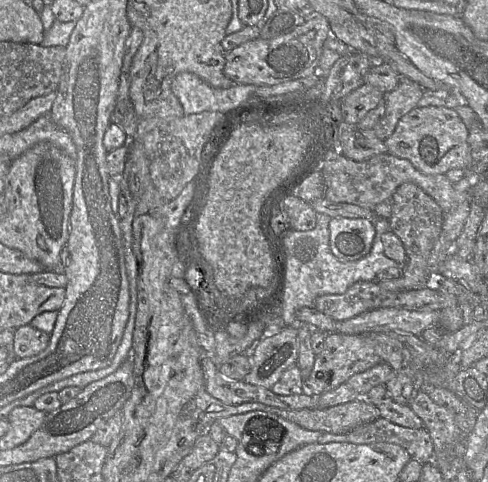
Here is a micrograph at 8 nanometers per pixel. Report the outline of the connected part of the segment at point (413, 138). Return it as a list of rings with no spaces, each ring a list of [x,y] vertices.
[[[443,106],[415,107],[402,116],[393,133],[384,140],[387,153],[409,160],[424,174],[445,174],[450,169],[469,169],[472,165],[468,144],[469,129],[455,109]]]

